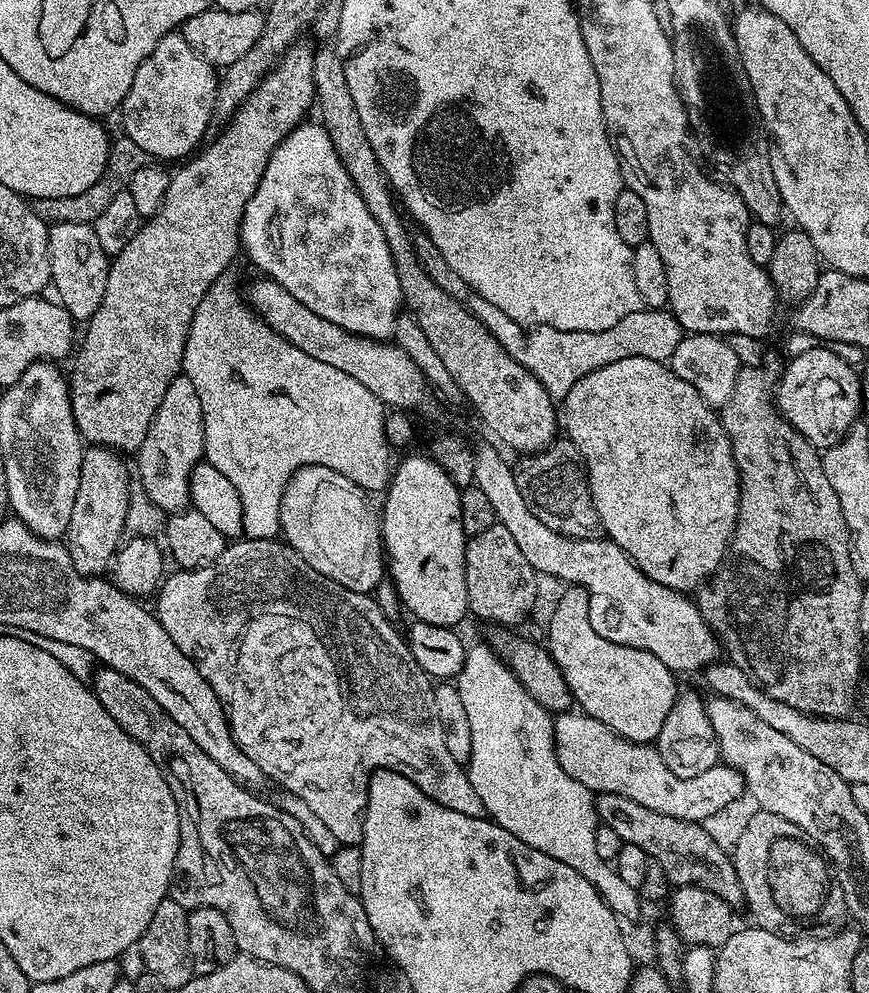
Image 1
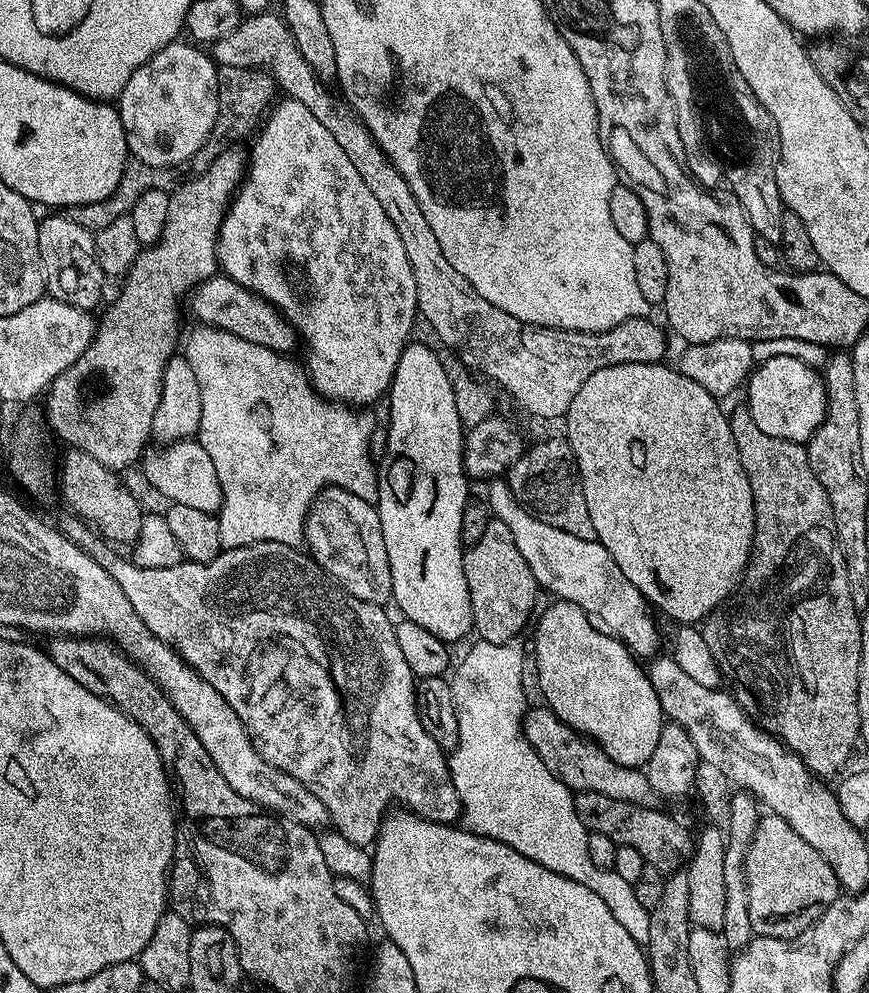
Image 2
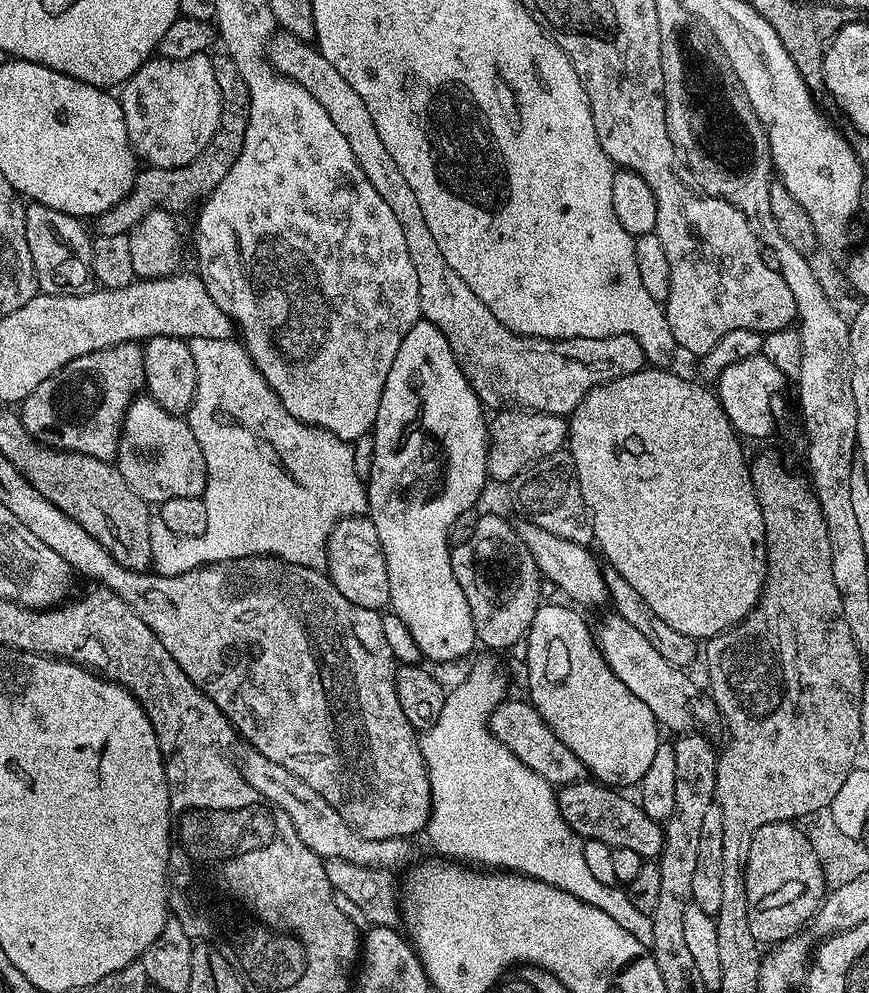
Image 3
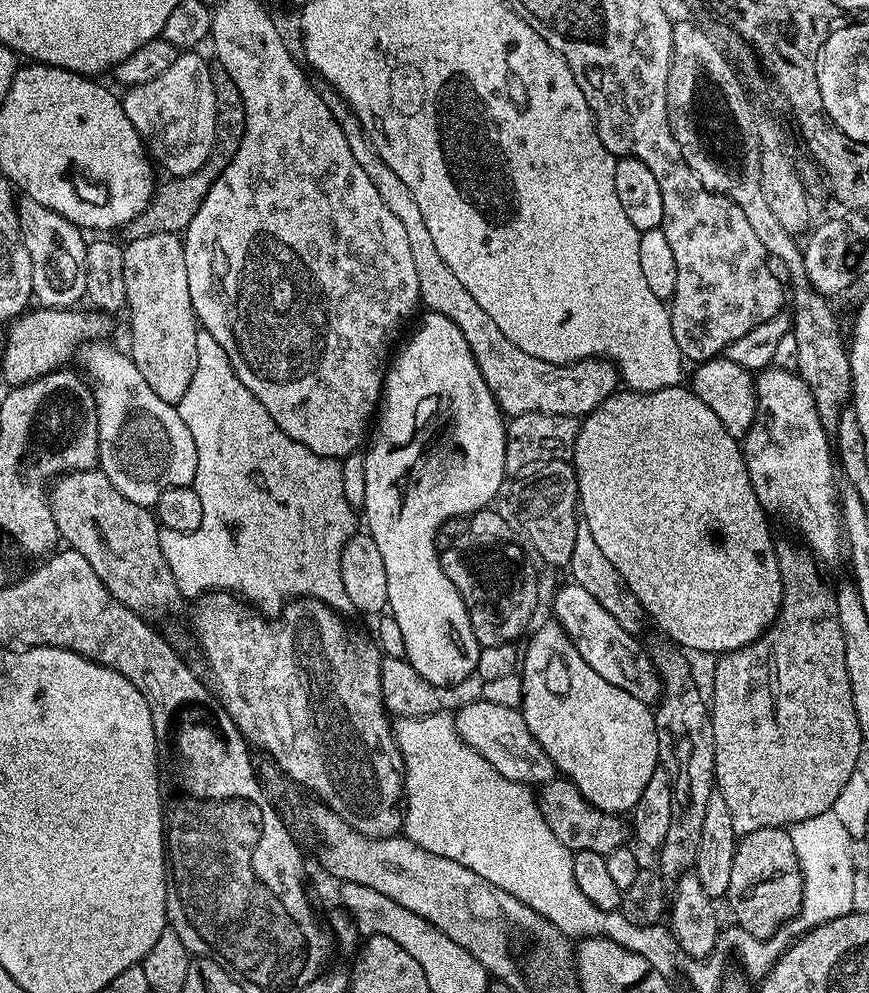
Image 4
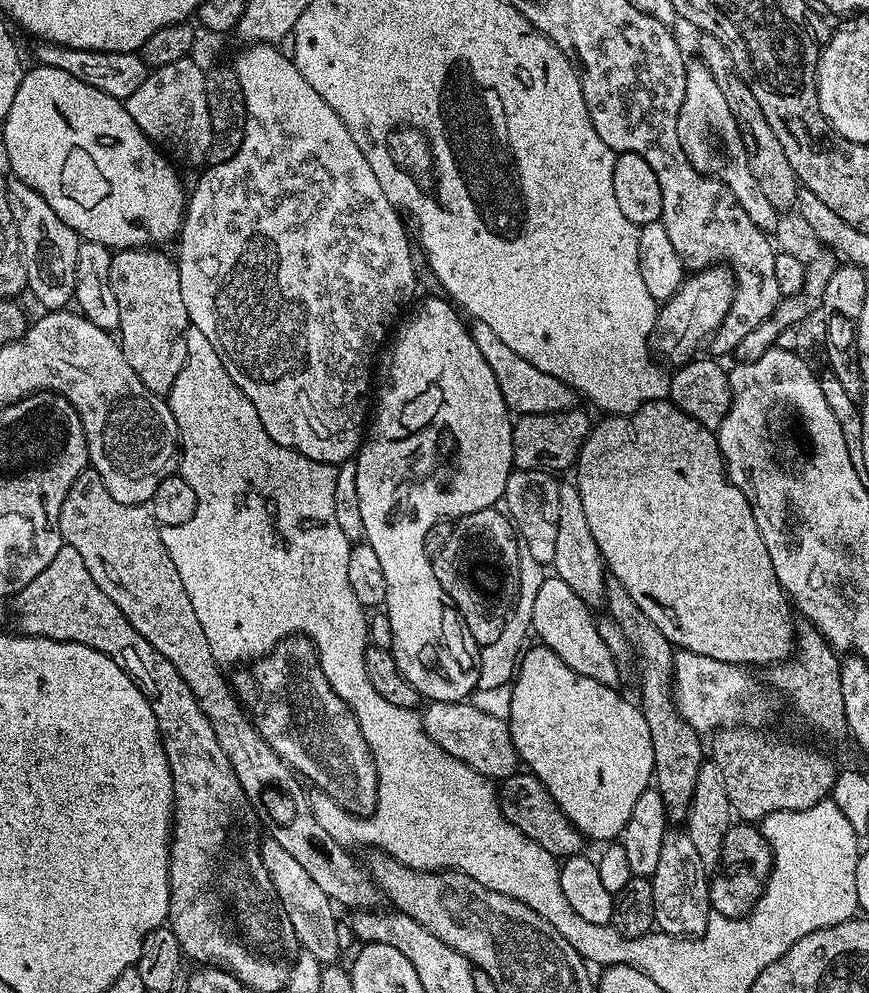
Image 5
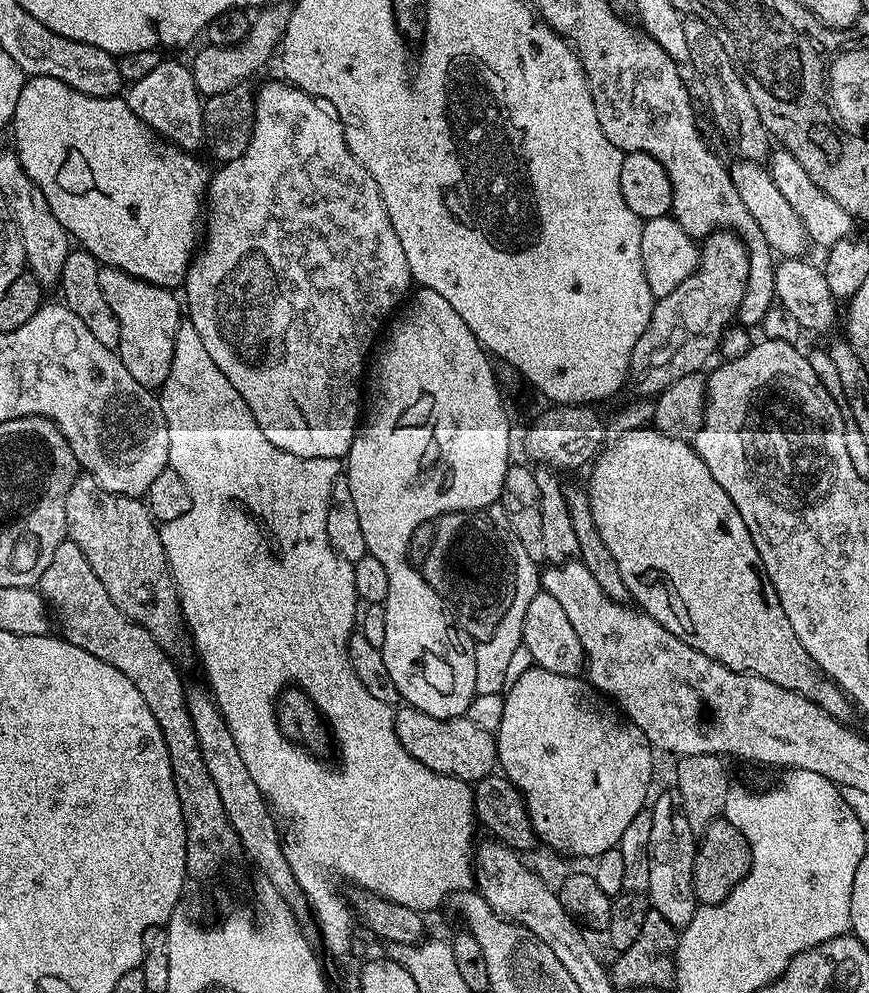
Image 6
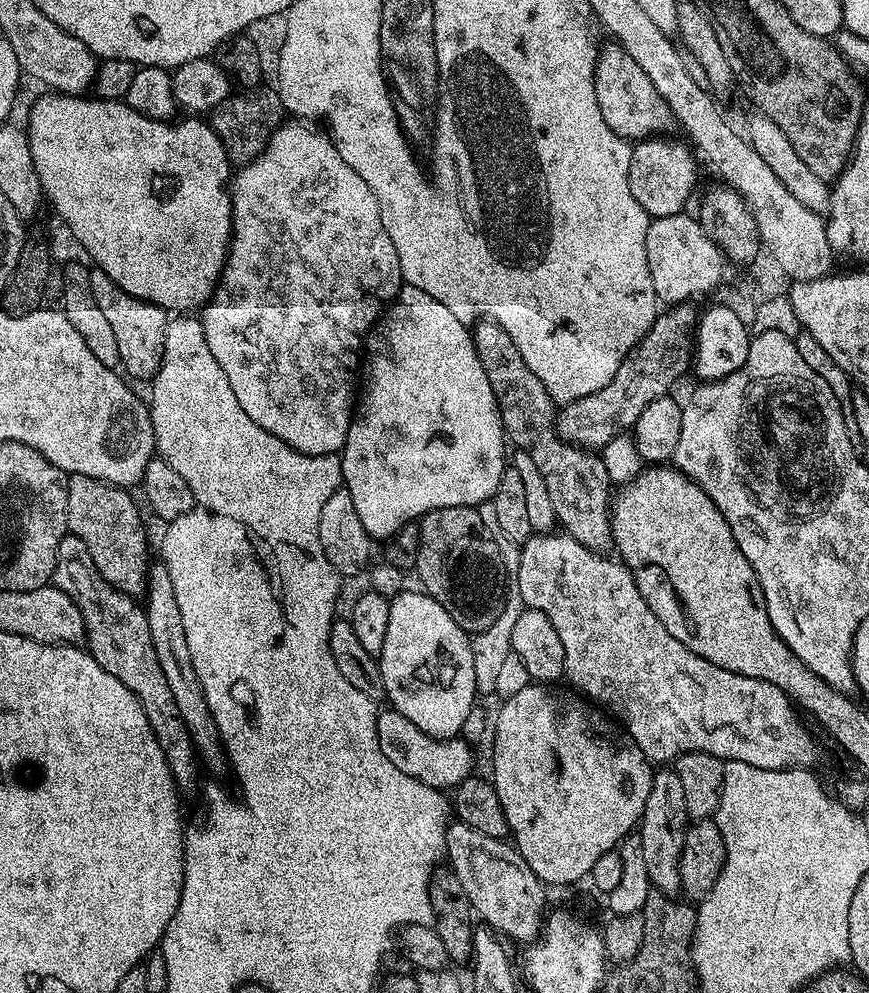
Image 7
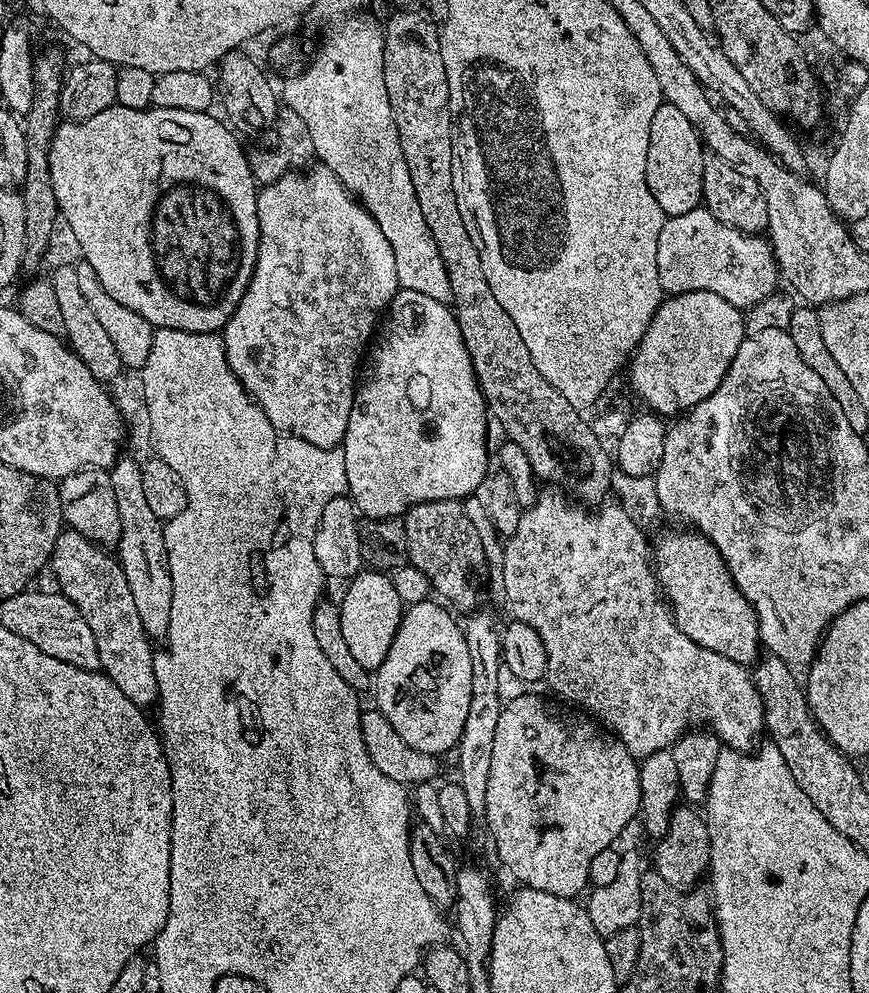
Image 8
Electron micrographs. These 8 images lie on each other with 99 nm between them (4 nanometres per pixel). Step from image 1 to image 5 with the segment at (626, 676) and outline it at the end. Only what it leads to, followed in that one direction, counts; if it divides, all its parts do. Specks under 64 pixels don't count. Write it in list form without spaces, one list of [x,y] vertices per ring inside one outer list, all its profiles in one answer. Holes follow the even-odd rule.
[[[529,647],[521,655],[510,685],[512,697],[508,700],[506,713],[519,763],[544,783],[566,818],[570,818],[573,826],[589,841],[615,841],[624,831],[626,822],[630,822],[638,798],[642,798],[654,780],[654,742],[650,738],[650,726],[646,726],[639,703],[631,704],[622,693],[612,689],[611,683],[586,678],[570,670],[554,650],[535,647]]]

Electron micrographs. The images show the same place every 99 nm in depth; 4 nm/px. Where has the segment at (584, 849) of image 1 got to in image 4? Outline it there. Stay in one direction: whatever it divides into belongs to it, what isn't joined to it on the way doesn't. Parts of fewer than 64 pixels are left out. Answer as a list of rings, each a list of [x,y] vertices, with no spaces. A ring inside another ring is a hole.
[[[439,711],[433,716],[400,718],[395,721],[396,745],[404,763],[403,835],[407,836],[410,842],[422,846],[422,850],[430,854],[442,854],[442,858],[450,858],[450,862],[458,862],[458,866],[474,870],[474,874],[486,878],[486,882],[494,882],[498,890],[514,894],[514,898],[530,906],[565,936],[605,936],[607,940],[618,942],[631,952],[644,956],[646,962],[654,966],[654,970],[671,977],[676,968],[676,956],[678,957],[676,940],[671,931],[660,922],[635,925],[627,921],[619,910],[598,910],[598,906],[594,906],[594,902],[590,902],[590,898],[586,898],[586,894],[578,890],[578,882],[574,882],[572,851],[562,846],[562,842],[554,838],[554,830],[546,826],[546,818],[542,818],[537,793],[529,785],[519,784],[498,774],[498,770],[494,770],[494,766],[490,766],[490,762],[479,756],[456,732],[455,719],[451,715],[444,715],[443,711]]]

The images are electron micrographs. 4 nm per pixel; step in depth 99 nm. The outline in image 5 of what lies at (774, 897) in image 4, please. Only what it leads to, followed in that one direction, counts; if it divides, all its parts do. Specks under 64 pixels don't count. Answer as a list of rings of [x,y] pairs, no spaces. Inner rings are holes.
[[[755,823],[731,824],[722,838],[722,854],[718,871],[711,877],[708,885],[712,912],[718,916],[747,917],[762,895],[764,881],[772,872],[772,862],[772,848]]]

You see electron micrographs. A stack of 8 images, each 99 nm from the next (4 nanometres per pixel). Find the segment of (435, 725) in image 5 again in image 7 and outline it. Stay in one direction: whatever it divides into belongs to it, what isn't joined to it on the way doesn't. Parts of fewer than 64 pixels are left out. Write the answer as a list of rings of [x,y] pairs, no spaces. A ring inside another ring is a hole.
[[[394,710],[377,711],[376,733],[378,734],[378,746],[402,774],[410,774],[410,778],[418,778],[431,788],[441,790],[455,789],[457,784],[462,783],[467,776],[473,775],[472,748],[464,741],[464,738],[449,738],[439,740],[436,736],[428,736],[410,718],[398,714]]]

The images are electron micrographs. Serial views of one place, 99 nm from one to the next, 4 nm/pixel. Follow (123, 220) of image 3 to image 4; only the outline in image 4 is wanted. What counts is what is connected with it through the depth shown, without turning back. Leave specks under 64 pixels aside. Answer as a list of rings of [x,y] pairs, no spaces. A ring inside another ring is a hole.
[[[213,63],[211,70],[216,99],[216,143],[220,146],[213,148],[208,161],[194,174],[165,179],[165,184],[163,181],[153,192],[146,210],[142,210],[138,218],[124,224],[122,235],[125,241],[146,238],[146,234],[163,232],[183,234],[190,226],[190,222],[194,222],[194,214],[198,214],[198,206],[202,206],[202,198],[206,198],[210,186],[220,177],[228,161],[234,158],[246,130],[246,106],[242,106],[242,94],[238,94],[238,86],[234,86],[234,78],[230,78],[230,74],[224,72],[224,67]]]

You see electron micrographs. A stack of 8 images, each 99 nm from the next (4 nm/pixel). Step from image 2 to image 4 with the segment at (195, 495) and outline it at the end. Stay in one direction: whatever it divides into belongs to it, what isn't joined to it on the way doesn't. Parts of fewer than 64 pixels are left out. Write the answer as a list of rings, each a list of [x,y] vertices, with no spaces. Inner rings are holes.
[[[108,342],[85,344],[78,356],[79,367],[96,400],[98,468],[114,482],[118,494],[151,509],[163,489],[187,488],[194,482],[198,450],[194,450],[194,437],[186,430],[186,422],[182,422],[176,405],[162,402],[162,398],[150,390],[146,378],[142,378],[127,351],[119,352],[104,343]]]

